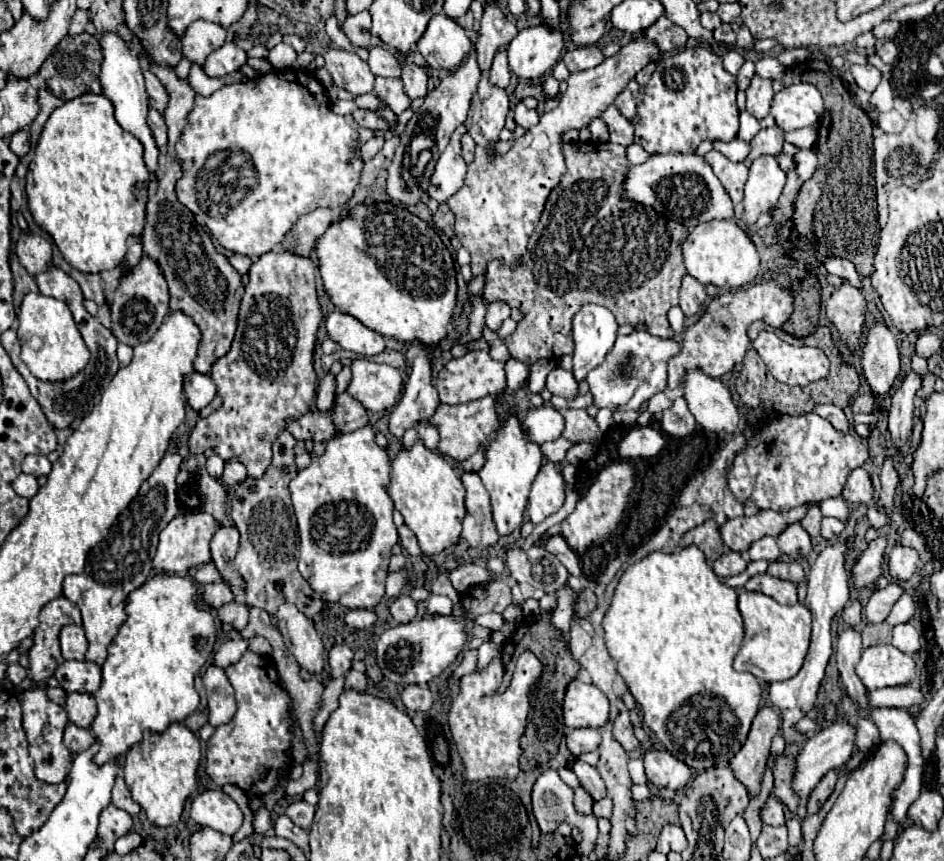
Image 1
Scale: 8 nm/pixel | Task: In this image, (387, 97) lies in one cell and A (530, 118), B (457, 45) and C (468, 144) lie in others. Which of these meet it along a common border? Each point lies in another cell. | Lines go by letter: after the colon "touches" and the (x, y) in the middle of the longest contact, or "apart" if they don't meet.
A: apart
B: apart
C: apart

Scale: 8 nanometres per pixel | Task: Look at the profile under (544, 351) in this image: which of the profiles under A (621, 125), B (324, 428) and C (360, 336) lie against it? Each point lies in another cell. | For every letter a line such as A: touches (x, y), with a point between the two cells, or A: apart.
A: touches (618, 143)
B: apart
C: apart

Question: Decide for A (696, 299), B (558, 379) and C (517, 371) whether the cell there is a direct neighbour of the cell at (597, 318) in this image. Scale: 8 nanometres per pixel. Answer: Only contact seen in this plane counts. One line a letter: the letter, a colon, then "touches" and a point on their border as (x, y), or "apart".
A: apart
B: touches (574, 377)
C: apart

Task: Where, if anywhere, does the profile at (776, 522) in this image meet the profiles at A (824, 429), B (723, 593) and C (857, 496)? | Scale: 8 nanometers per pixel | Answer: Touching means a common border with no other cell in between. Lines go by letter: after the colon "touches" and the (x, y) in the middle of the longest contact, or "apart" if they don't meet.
A: touches (787, 510)
B: apart
C: apart

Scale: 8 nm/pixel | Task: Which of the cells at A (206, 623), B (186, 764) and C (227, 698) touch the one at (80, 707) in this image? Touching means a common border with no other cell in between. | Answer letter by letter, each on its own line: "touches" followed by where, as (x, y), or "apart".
A: touches (96, 713)
B: apart
C: apart

